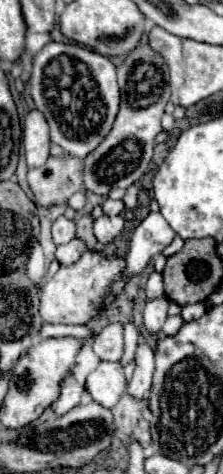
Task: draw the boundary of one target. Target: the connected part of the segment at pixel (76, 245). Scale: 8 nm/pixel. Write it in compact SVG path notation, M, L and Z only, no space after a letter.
M72 239L70 243L66 243L66 245L60 245L58 249L56 249L56 261L64 267L64 265L74 265L80 257L82 257L82 253L86 251L86 245L80 241L80 239Z

